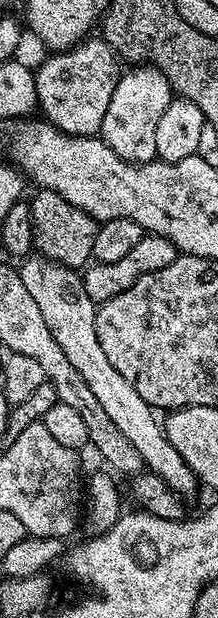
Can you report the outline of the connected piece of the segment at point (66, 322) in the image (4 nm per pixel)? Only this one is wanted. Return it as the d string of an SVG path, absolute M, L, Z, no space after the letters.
M41 255L27 256L21 262L20 272L24 287L28 287L28 295L36 299L36 307L40 307L40 315L44 315L48 331L52 331L52 339L60 343L60 351L64 351L68 363L72 363L84 383L88 383L92 395L96 395L96 403L104 407L104 412L108 414L108 419L112 419L112 423L116 423L120 435L124 435L124 439L128 439L128 443L136 449L143 466L158 475L176 494L187 495L200 489L198 476L168 443L159 414L148 403L144 403L136 387L132 387L132 383L128 383L128 379L124 379L124 375L120 375L112 363L108 363L100 348L100 338L96 336L96 303L88 295L83 274Z

